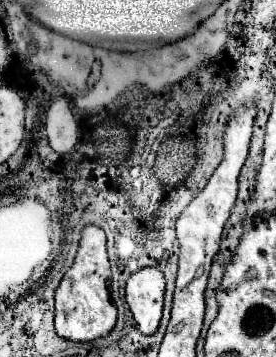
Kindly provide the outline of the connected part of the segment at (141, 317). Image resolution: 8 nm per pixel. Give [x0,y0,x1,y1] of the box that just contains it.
[125,268,165,334]

